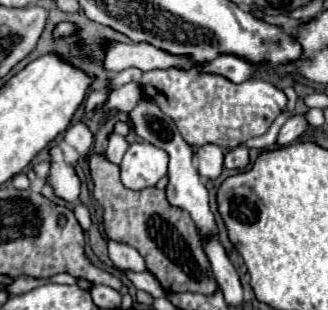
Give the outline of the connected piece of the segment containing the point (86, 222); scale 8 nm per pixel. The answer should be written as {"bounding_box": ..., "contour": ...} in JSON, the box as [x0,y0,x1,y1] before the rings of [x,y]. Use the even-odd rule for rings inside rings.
{"bounding_box":[70,203,92,231],"contour":[[[78,203],[78,205],[70,205],[70,207],[72,207],[72,211],[74,212],[76,219],[78,219],[81,227],[88,231],[90,225],[92,225],[92,217],[90,217],[88,207],[84,207],[84,205],[80,205],[80,203]]]}

